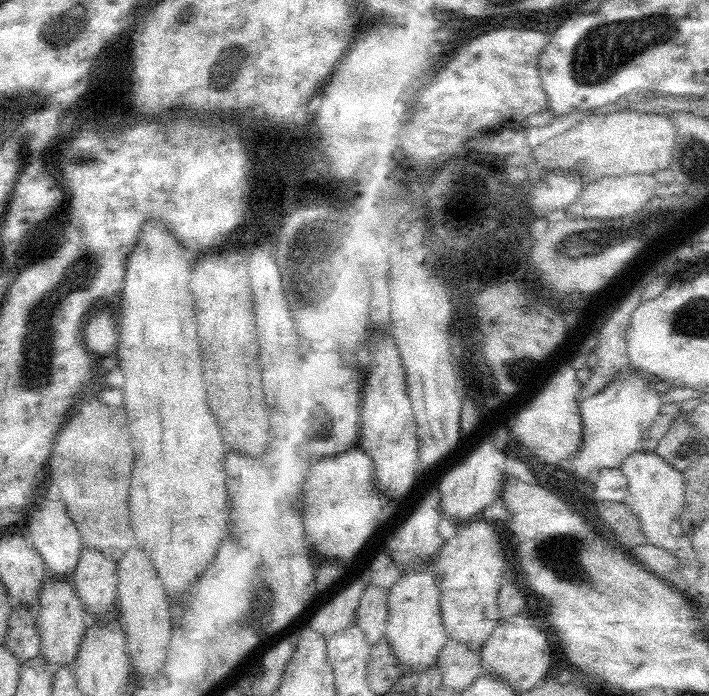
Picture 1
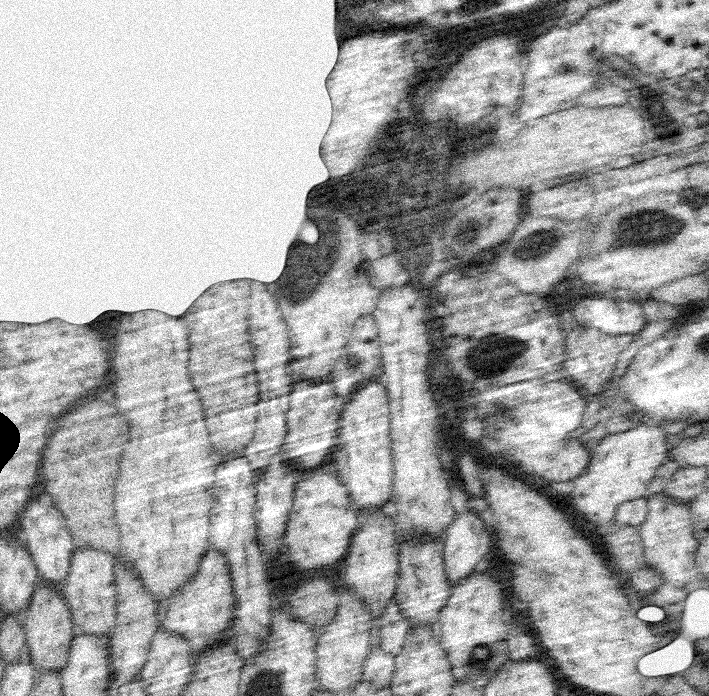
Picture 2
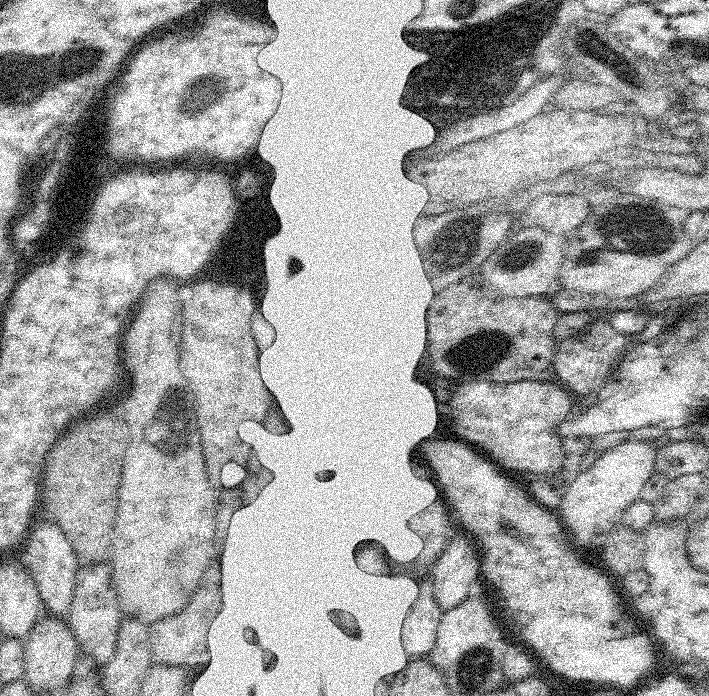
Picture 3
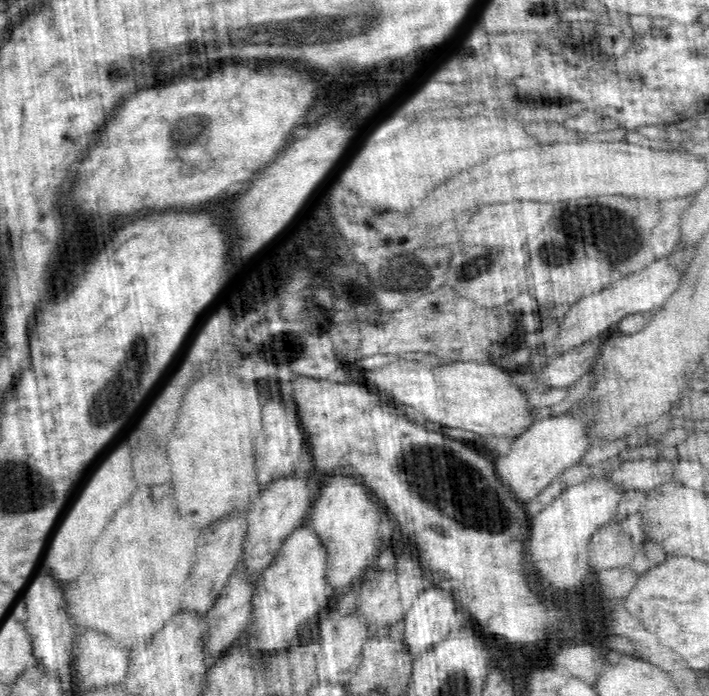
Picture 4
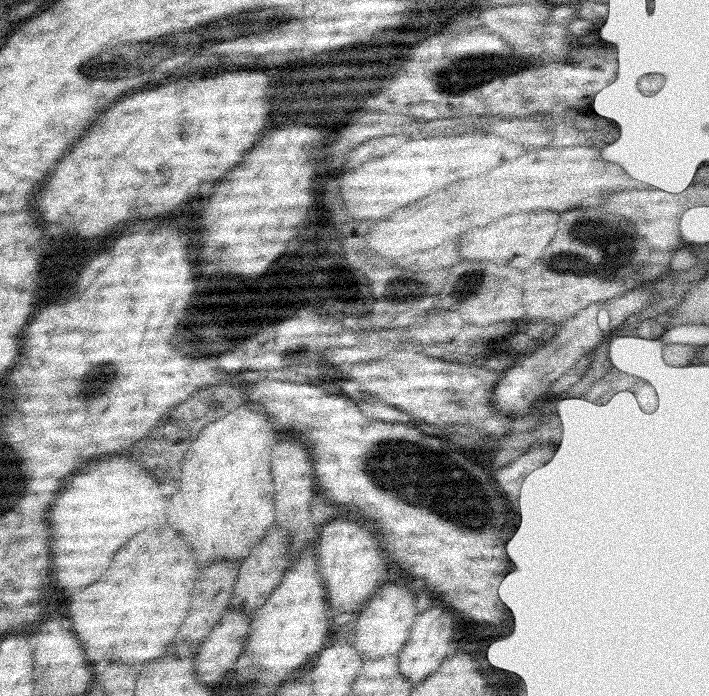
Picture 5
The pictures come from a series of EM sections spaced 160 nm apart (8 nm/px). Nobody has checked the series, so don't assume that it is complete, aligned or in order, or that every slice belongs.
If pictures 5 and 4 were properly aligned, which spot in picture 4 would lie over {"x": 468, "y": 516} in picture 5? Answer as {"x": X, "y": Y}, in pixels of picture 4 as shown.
{"x": 461, "y": 511}

